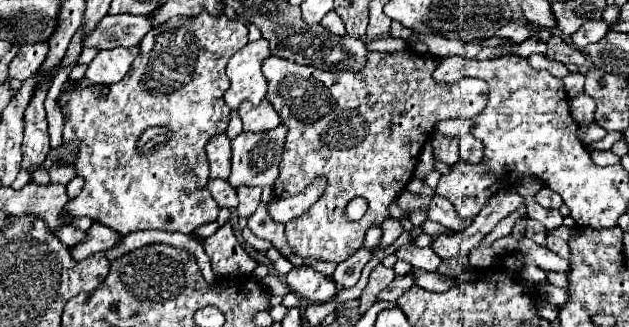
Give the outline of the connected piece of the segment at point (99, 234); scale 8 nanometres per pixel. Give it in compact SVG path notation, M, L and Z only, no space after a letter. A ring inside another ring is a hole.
M92 223L92 227L86 231L86 239L70 247L70 255L74 261L84 261L86 257L98 251L108 251L116 243L120 243L120 235L114 229L100 225L100 223Z

